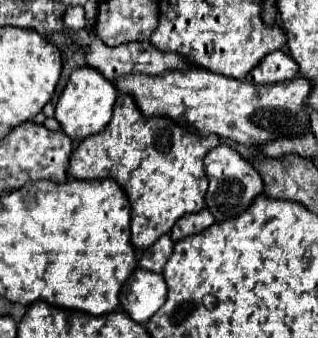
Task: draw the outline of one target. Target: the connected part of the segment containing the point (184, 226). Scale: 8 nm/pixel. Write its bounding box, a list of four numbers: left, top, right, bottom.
[171,209,215,241]

